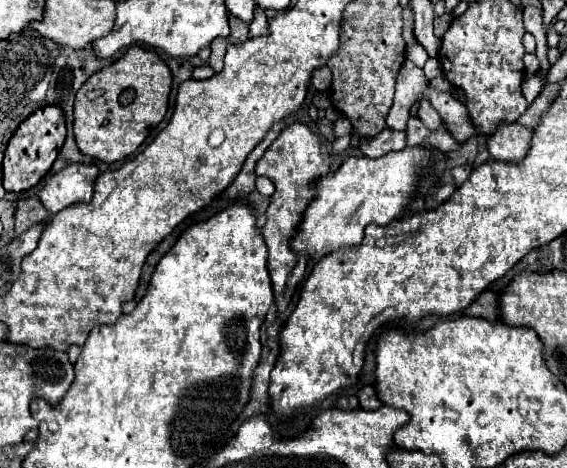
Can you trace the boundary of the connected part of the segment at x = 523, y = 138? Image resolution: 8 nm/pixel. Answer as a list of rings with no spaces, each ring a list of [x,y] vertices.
[[[499,123],[497,129],[487,139],[487,149],[491,157],[501,161],[521,161],[527,155],[533,131],[521,123]]]

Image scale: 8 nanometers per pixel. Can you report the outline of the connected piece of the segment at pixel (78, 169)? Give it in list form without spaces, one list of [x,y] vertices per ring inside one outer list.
[[[71,163],[45,183],[39,193],[47,211],[57,213],[77,201],[87,201],[93,195],[93,183],[99,173],[95,163]]]

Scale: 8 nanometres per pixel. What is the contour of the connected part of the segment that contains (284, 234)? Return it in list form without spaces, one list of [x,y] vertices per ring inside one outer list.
[[[303,123],[287,125],[281,131],[281,135],[271,143],[267,153],[255,165],[255,173],[269,177],[275,185],[275,193],[271,195],[271,203],[267,207],[267,221],[261,229],[261,235],[265,239],[267,253],[269,253],[267,269],[269,269],[271,283],[273,283],[277,313],[287,309],[287,305],[295,293],[295,287],[301,283],[301,279],[305,275],[309,257],[305,253],[293,251],[291,239],[293,239],[293,235],[297,235],[303,213],[315,197],[313,183],[319,181],[321,177],[329,175],[329,165],[331,165],[331,157],[329,157],[327,147],[319,143],[319,139]]]

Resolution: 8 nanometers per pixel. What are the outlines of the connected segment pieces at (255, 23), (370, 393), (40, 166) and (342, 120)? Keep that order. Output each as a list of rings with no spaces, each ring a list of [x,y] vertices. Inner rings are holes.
[[[261,7],[255,9],[255,19],[249,25],[249,33],[251,37],[259,37],[259,35],[269,35],[269,25],[267,25],[267,15]]]
[[[365,385],[365,387],[357,393],[357,397],[359,397],[361,409],[367,409],[367,411],[373,411],[373,409],[377,409],[377,407],[383,405],[383,403],[377,399],[377,395],[375,395],[373,385]]]
[[[45,105],[33,111],[13,133],[3,157],[3,187],[7,191],[27,191],[35,187],[51,169],[65,141],[65,115],[57,105]]]
[[[344,116],[339,117],[334,122],[333,129],[336,137],[342,137],[343,135],[353,135],[351,122]]]

